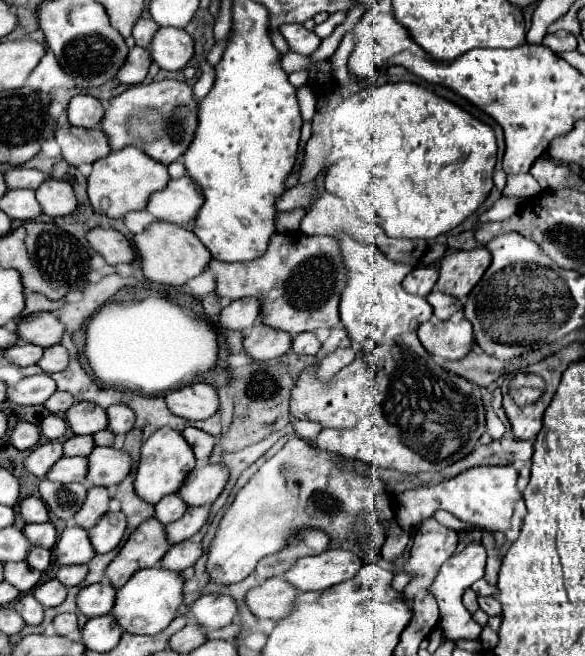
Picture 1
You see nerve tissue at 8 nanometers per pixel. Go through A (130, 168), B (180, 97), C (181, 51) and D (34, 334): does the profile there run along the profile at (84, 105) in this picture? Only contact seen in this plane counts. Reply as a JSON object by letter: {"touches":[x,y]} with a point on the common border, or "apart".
{"A":"apart","B":{"touches":[102,116]},"C":"apart","D":"apart"}

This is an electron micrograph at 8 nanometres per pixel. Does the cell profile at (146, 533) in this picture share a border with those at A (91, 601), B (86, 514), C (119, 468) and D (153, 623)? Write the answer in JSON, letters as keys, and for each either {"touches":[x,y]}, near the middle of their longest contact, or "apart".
{"A":{"touches":[110,583]},"B":"apart","C":"apart","D":{"touches":[134,574]}}

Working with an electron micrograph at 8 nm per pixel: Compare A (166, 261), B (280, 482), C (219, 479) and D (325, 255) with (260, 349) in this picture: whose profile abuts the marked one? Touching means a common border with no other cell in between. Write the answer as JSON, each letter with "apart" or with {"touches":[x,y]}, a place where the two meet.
{"A":"apart","B":"apart","C":"apart","D":{"touches":[276,329]}}

